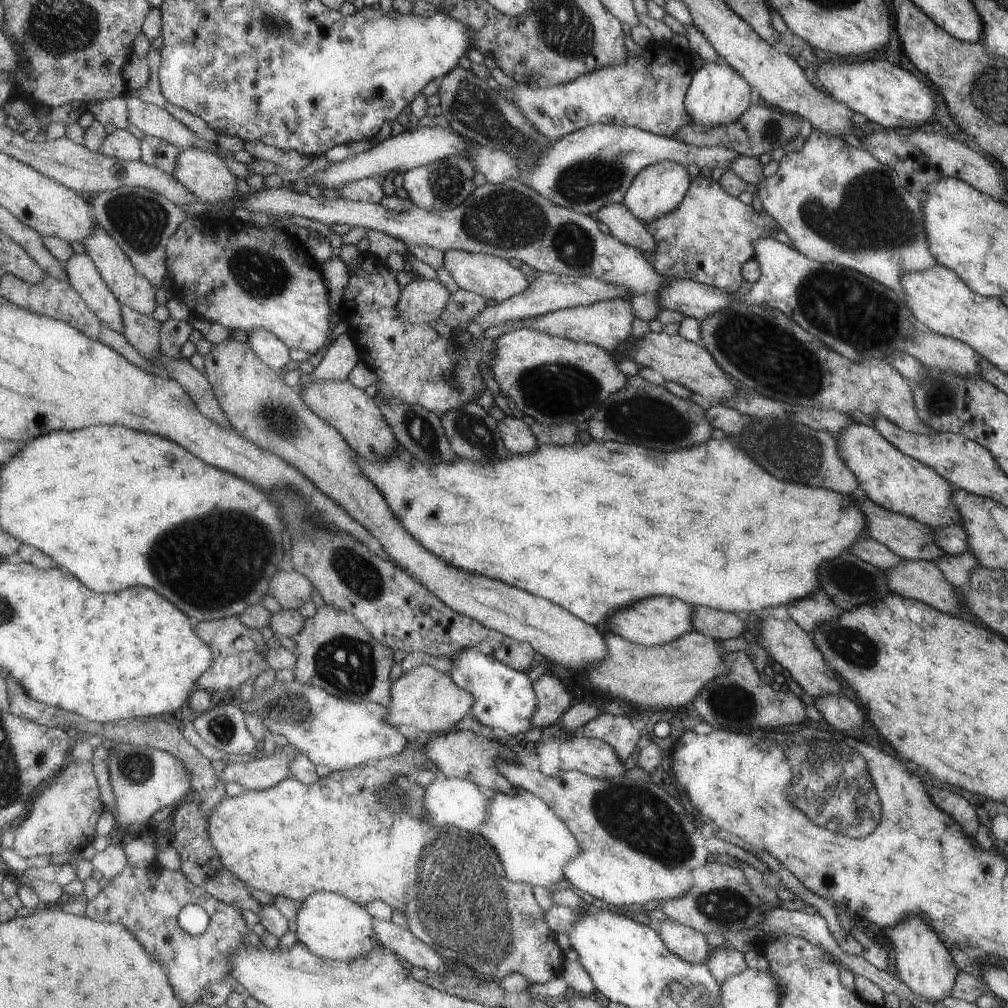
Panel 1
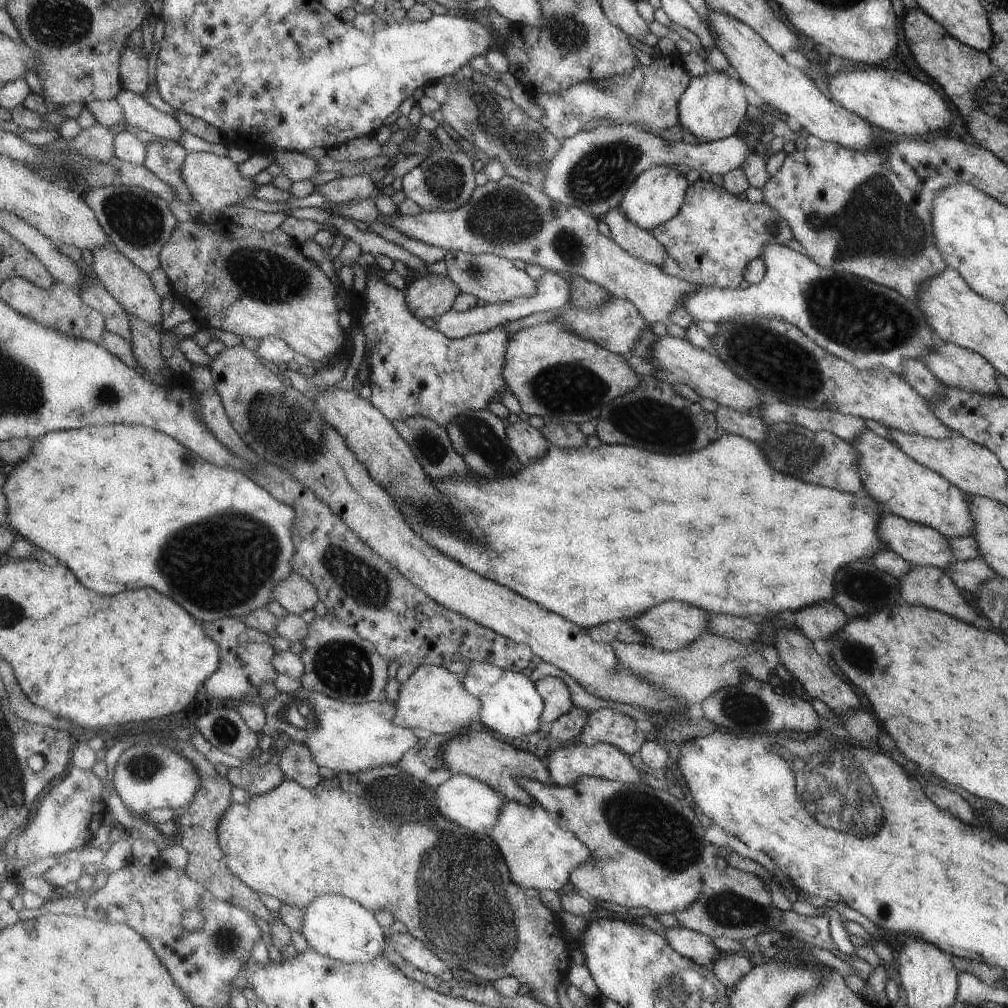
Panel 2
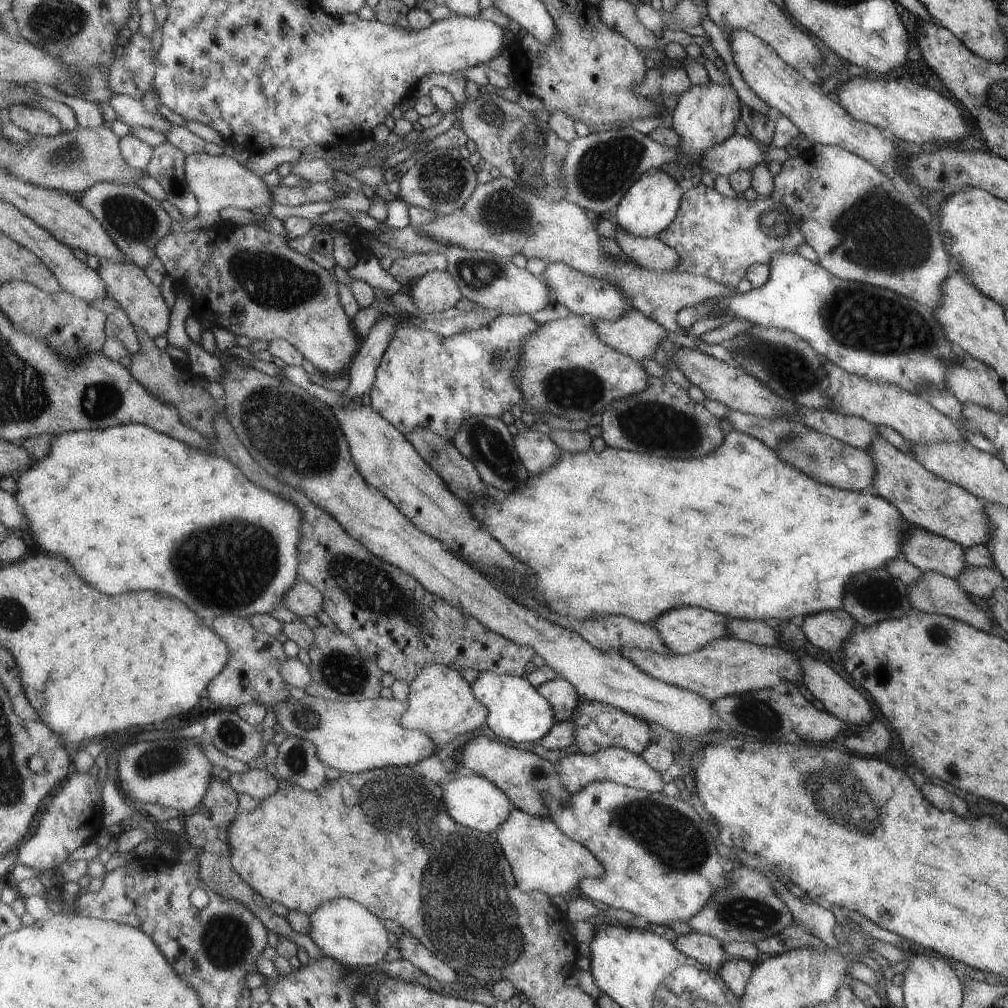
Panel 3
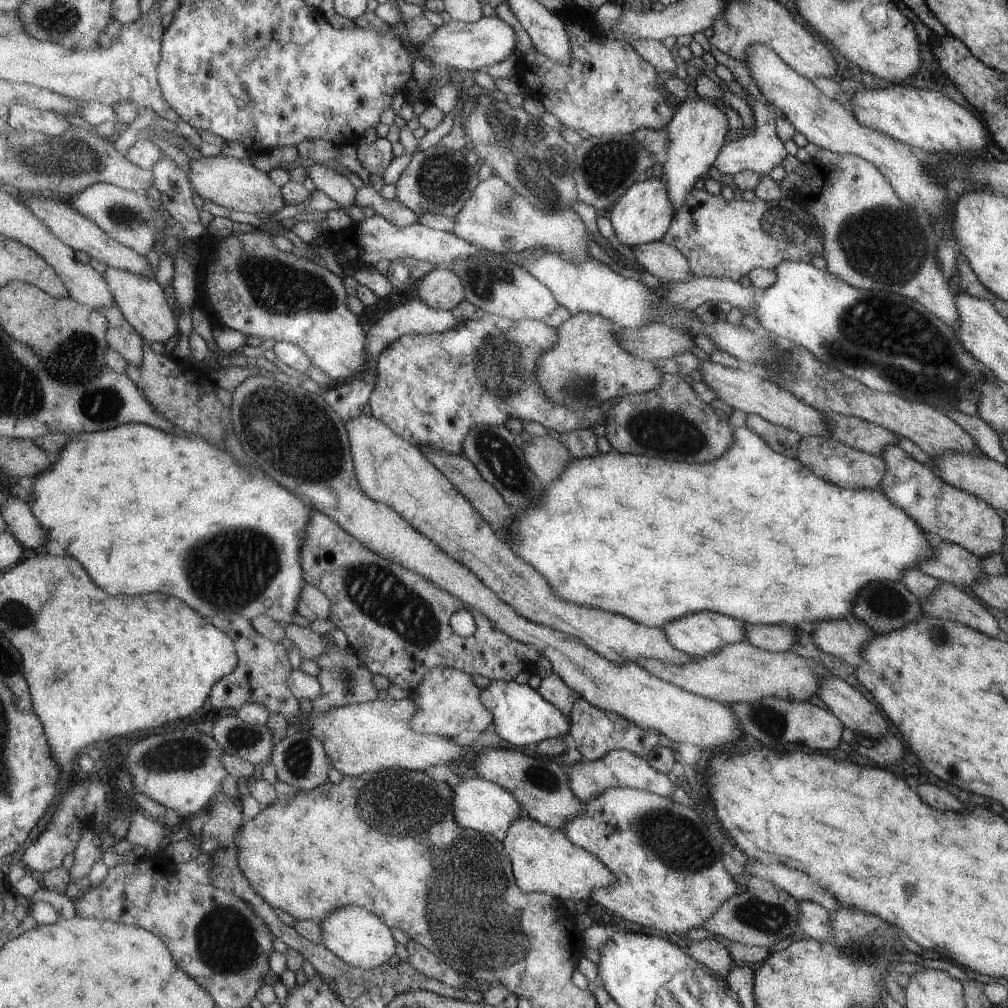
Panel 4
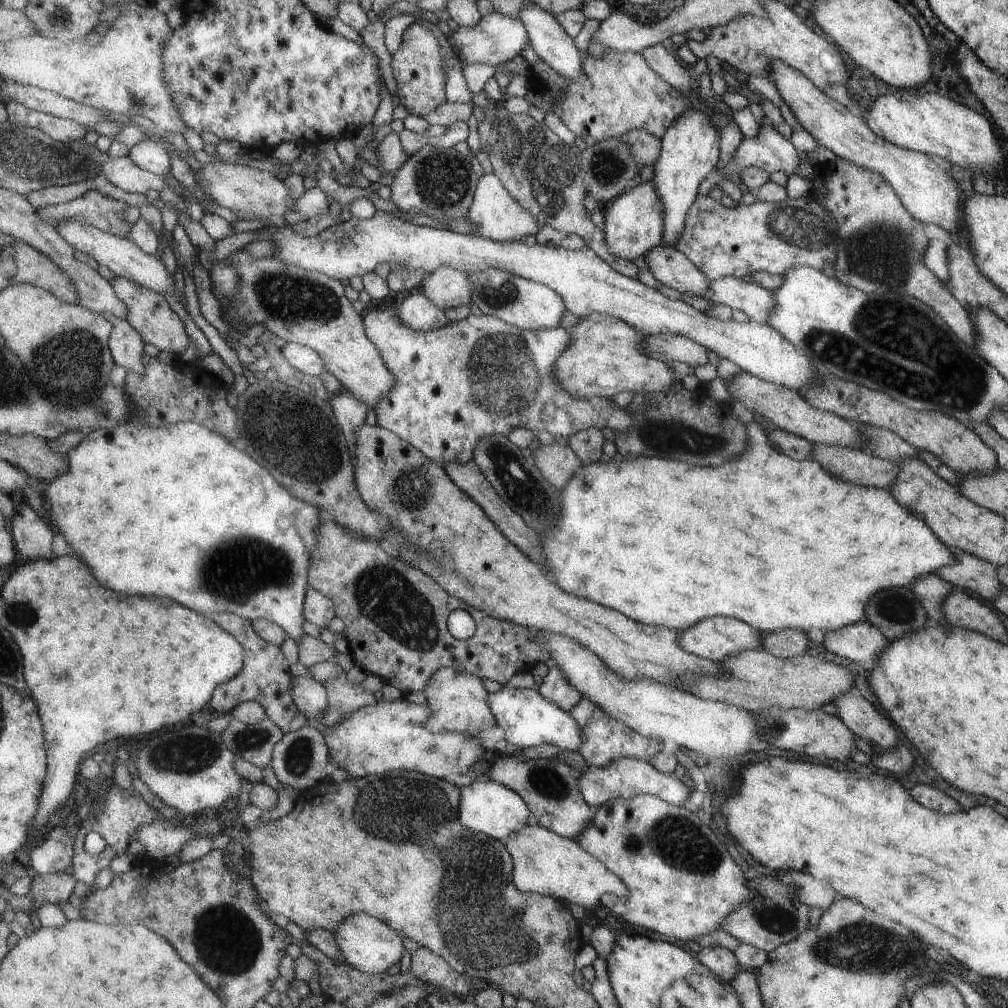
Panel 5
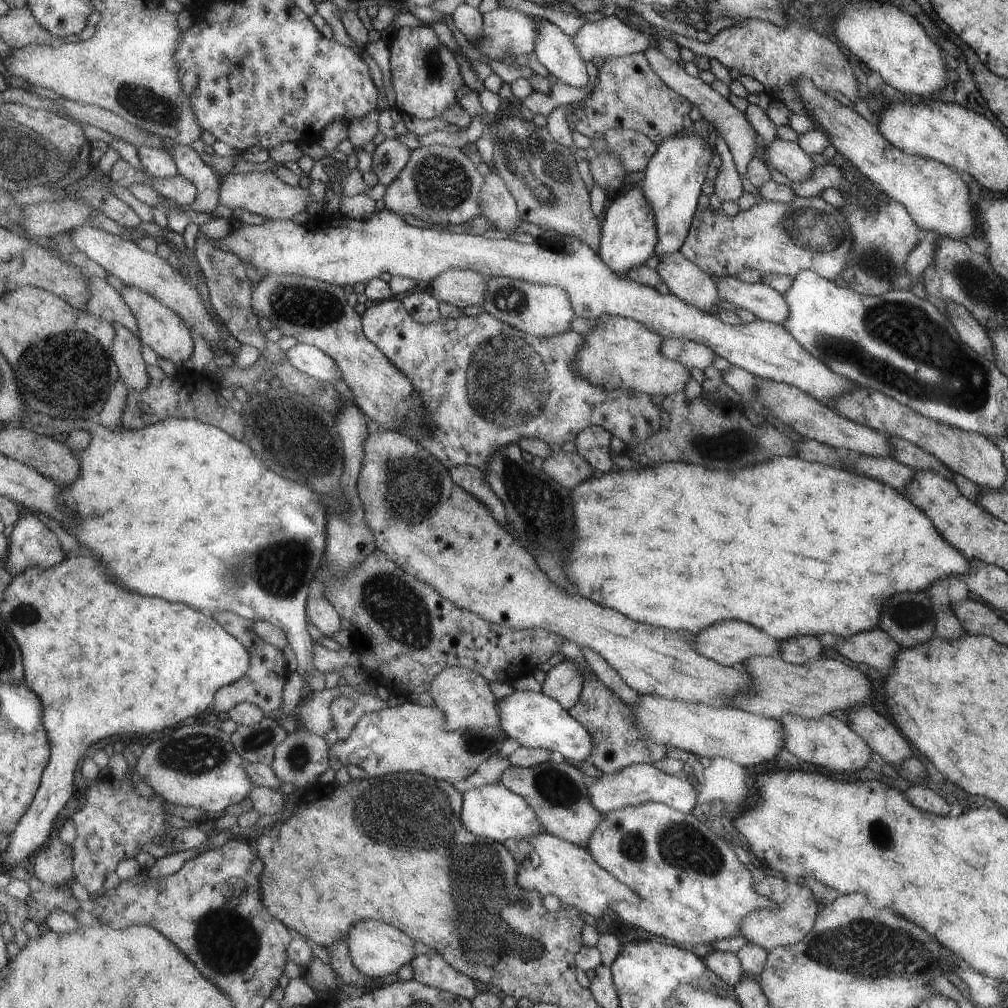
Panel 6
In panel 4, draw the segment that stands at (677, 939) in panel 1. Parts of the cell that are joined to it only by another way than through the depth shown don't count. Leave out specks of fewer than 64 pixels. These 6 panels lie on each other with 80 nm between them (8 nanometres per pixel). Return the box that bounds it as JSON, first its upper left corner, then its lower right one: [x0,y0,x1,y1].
[686,938,734,980]

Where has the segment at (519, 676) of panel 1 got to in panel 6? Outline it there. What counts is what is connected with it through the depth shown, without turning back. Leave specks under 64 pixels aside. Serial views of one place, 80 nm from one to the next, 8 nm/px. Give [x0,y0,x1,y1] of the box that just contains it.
[498,690,592,762]

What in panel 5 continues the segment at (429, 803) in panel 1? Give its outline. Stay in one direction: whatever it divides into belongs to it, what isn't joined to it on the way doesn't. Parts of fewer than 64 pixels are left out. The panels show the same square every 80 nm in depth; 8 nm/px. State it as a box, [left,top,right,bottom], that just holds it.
[460,777,536,841]

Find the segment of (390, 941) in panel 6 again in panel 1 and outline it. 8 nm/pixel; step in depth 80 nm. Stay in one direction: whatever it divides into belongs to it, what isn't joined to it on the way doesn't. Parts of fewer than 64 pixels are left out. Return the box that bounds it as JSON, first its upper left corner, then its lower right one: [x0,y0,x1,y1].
[296,892,381,961]

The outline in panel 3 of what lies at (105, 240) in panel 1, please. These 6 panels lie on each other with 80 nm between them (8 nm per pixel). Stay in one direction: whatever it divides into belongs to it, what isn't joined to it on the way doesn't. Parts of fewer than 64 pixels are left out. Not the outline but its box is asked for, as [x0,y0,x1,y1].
[97,258,172,339]

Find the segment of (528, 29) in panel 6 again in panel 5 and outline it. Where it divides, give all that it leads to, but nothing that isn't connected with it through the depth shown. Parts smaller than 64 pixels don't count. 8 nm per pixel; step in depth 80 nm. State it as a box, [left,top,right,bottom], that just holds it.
[449,12,530,67]

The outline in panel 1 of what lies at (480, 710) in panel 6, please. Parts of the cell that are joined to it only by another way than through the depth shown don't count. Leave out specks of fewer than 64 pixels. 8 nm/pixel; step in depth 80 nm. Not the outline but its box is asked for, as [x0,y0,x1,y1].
[385,665,476,735]

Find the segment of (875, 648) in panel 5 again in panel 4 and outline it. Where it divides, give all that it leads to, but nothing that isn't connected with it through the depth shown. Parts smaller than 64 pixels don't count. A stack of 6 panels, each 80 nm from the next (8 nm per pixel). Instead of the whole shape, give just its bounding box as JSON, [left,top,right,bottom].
[810,612,875,658]

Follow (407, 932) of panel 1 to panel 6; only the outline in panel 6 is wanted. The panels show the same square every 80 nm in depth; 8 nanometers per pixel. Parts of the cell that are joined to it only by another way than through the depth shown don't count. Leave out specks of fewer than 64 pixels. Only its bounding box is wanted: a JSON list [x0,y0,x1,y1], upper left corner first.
[410,953,478,1000]

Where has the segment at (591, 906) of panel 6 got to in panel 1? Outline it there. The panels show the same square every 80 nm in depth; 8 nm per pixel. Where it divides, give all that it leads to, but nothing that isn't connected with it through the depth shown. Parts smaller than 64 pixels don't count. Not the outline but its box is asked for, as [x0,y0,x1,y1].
[478,787,581,888]

